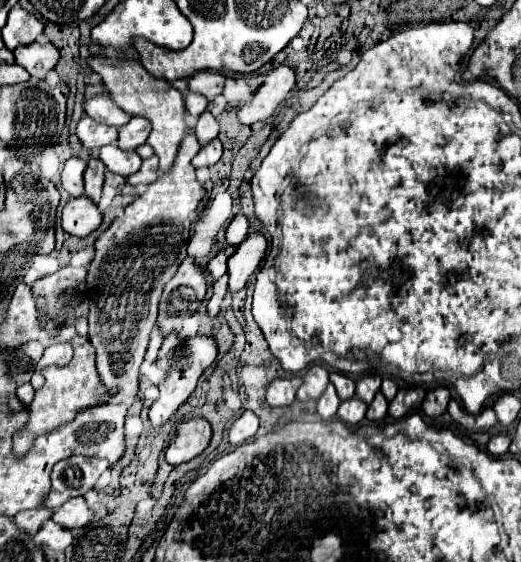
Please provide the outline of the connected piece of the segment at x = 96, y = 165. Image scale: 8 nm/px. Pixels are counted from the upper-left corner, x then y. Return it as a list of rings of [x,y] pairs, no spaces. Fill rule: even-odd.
[[[90,159],[88,161],[88,167],[84,171],[84,185],[86,185],[86,195],[98,203],[100,201],[100,195],[102,195],[102,185],[104,185],[104,173],[106,173],[106,167],[100,159]]]

